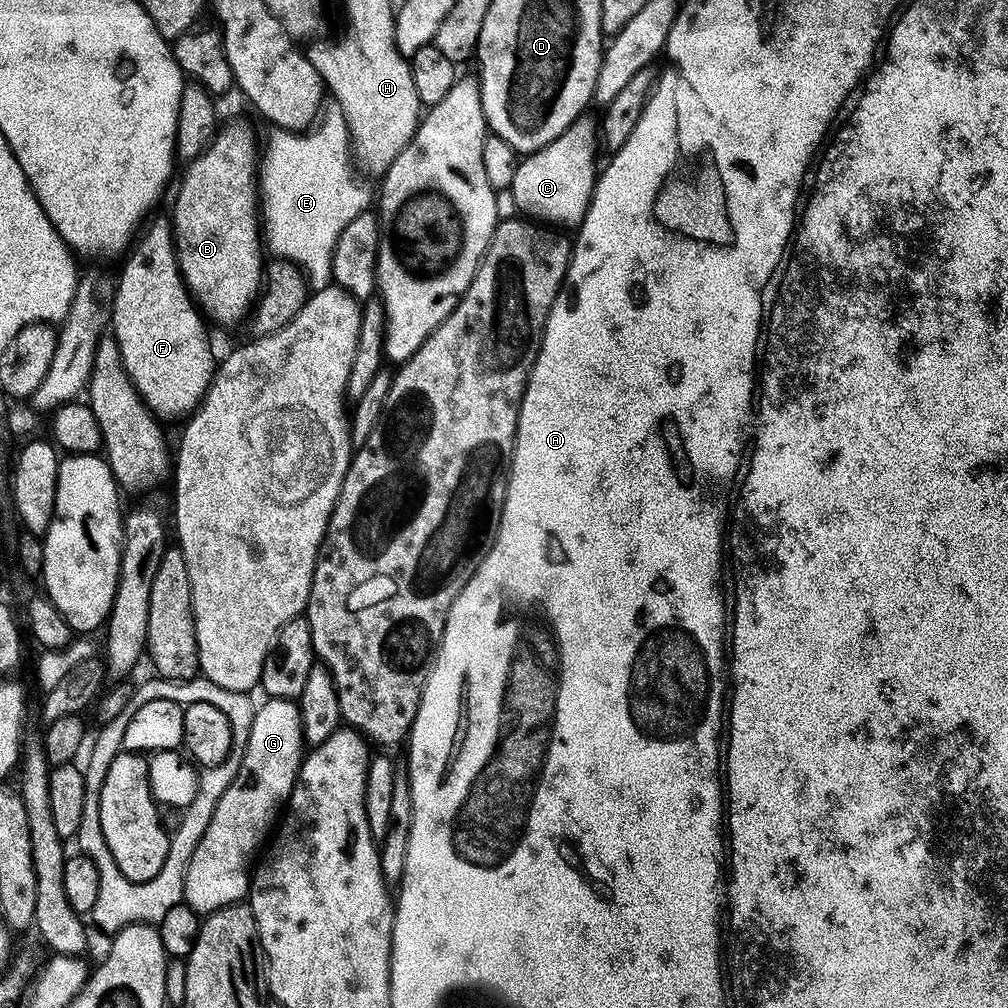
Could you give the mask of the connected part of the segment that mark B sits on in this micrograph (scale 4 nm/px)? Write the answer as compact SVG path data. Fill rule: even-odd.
M232 120L223 128L224 125L213 135L211 144L200 155L187 161L185 168L188 169L185 170L184 177L180 180L180 189L176 192L176 201L172 204L170 223L172 225L172 238L176 247L176 262L180 267L180 276L183 278L184 285L188 288L193 301L211 323L213 320L216 324L236 324L243 316L245 319L249 315L250 309L258 299L264 278L266 256L262 251L262 220L258 215L258 144L256 148L256 132L244 120Z

